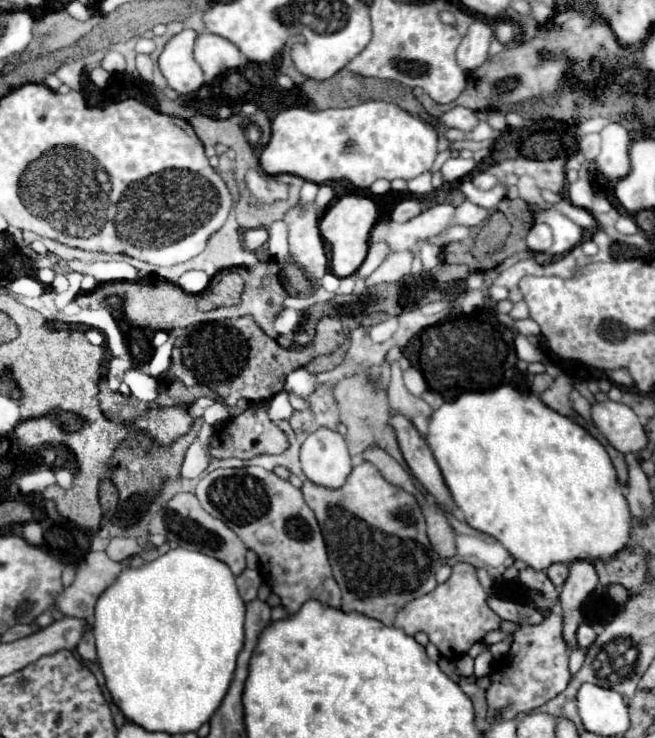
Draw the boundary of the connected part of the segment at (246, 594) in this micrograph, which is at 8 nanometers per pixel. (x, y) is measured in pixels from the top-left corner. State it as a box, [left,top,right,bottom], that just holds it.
[237,569,263,601]

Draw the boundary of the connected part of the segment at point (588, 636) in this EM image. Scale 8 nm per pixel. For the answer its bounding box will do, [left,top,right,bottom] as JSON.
[577,623,597,649]

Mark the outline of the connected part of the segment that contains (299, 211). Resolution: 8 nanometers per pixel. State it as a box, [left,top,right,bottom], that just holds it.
[283,203,327,281]

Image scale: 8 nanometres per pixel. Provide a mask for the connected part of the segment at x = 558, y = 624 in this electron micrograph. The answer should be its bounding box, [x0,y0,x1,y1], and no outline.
[487,613,571,721]

